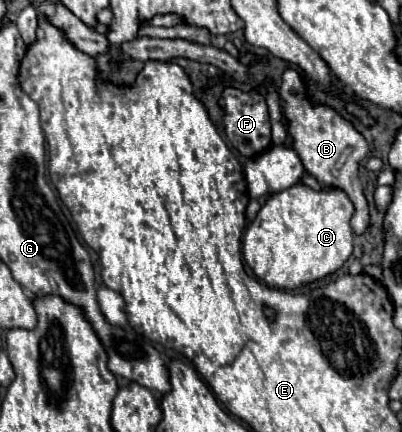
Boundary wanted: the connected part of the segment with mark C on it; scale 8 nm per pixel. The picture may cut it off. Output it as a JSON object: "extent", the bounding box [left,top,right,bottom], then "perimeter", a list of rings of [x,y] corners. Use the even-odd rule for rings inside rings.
{"extent":[242,184,354,290],"perimeter":[[[294,184],[294,186],[274,194],[272,198],[268,198],[268,202],[260,208],[258,216],[248,226],[248,230],[242,238],[244,260],[252,268],[256,278],[266,282],[270,288],[294,290],[304,284],[316,282],[316,280],[340,270],[342,264],[350,258],[352,236],[354,236],[352,228],[350,228],[352,216],[354,216],[354,204],[338,188],[324,188],[324,190],[316,192],[304,184]]]}

